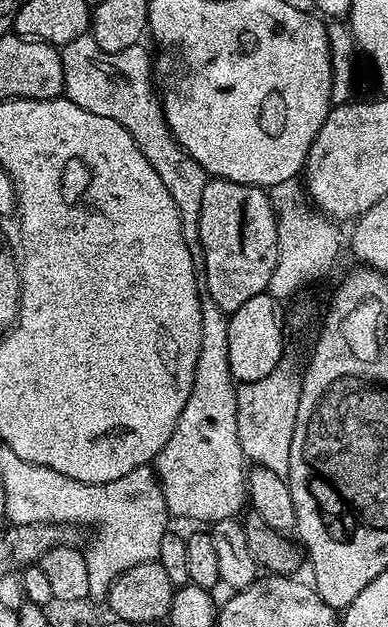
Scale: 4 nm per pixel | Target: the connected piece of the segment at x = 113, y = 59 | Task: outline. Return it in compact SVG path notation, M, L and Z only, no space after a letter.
M90 33L77 36L77 40L73 40L61 50L63 55L63 88L65 96L70 102L85 108L85 112L93 112L93 116L105 116L105 120L117 120L117 124L121 124L121 128L125 128L125 132L129 132L129 136L133 136L133 144L137 144L137 148L141 148L141 156L145 156L145 160L149 160L149 164L153 164L153 172L157 172L157 176L161 176L165 188L169 188L169 196L173 196L173 204L177 204L177 212L181 216L181 236L185 236L185 248L189 248L189 256L193 256L193 268L199 272L202 271L205 264L205 248L201 248L201 224L199 223L201 220L201 196L205 192L205 184L209 181L209 176L197 164L197 160L193 160L193 156L186 154L179 141L171 135L171 129L163 115L163 103L157 93L156 83L153 81L153 58L152 55L147 55L145 47L146 45L140 44L133 48L125 48L125 52L105 52L105 48L97 48L97 40L93 40Z

